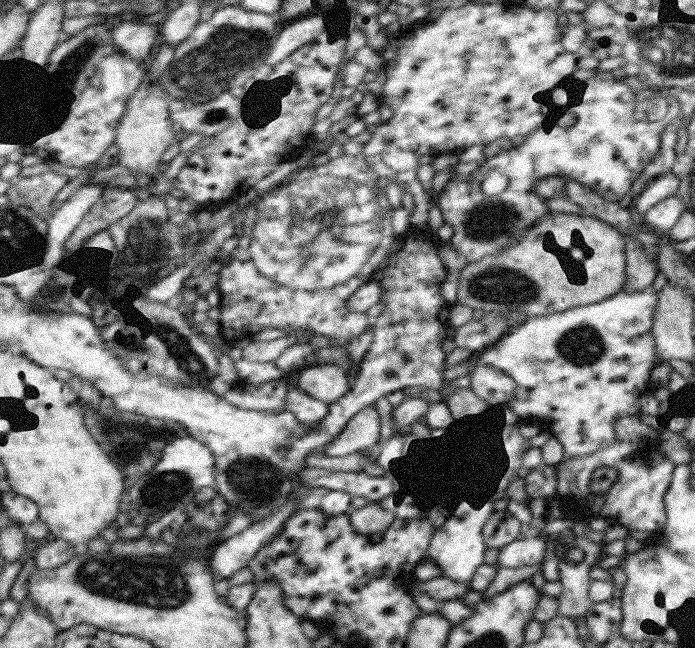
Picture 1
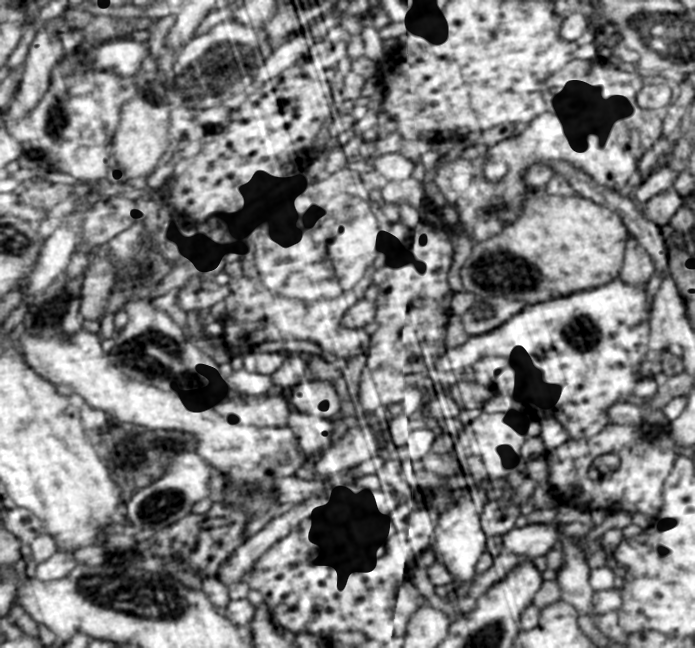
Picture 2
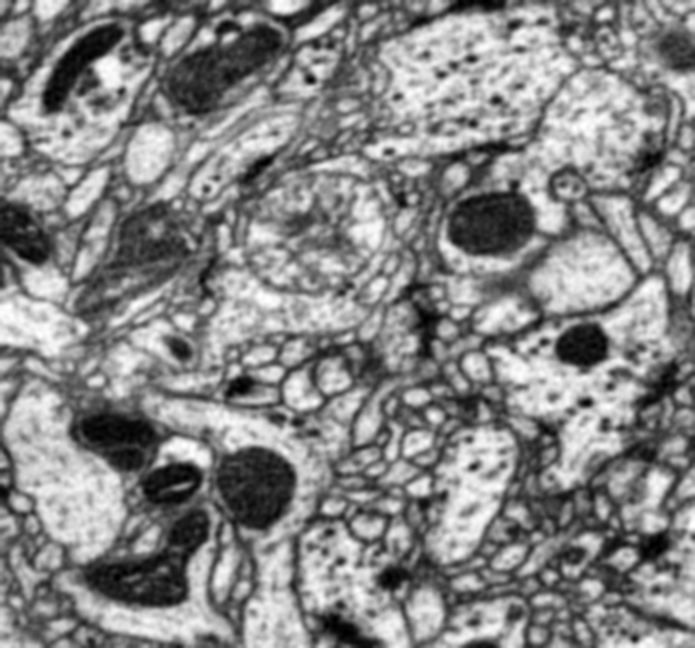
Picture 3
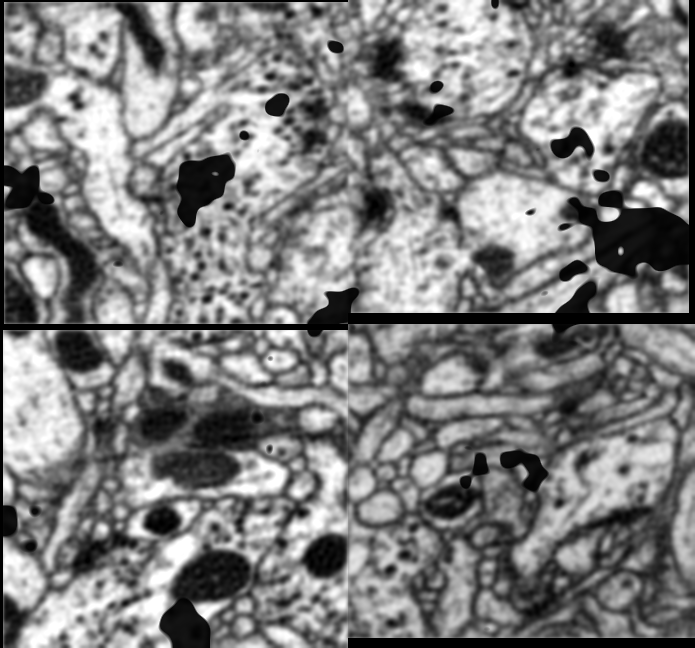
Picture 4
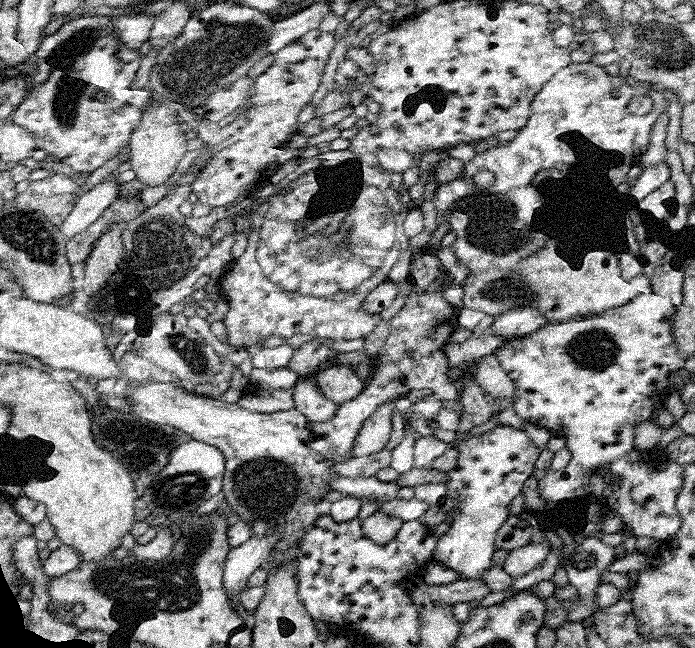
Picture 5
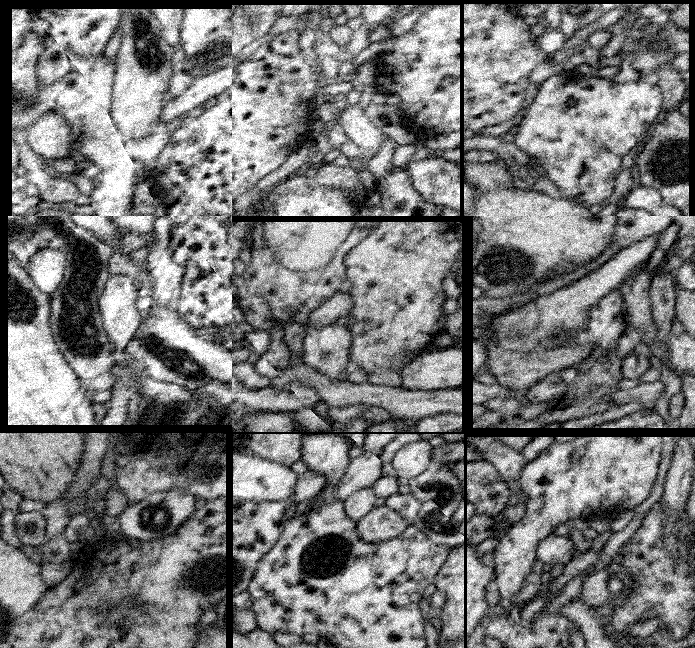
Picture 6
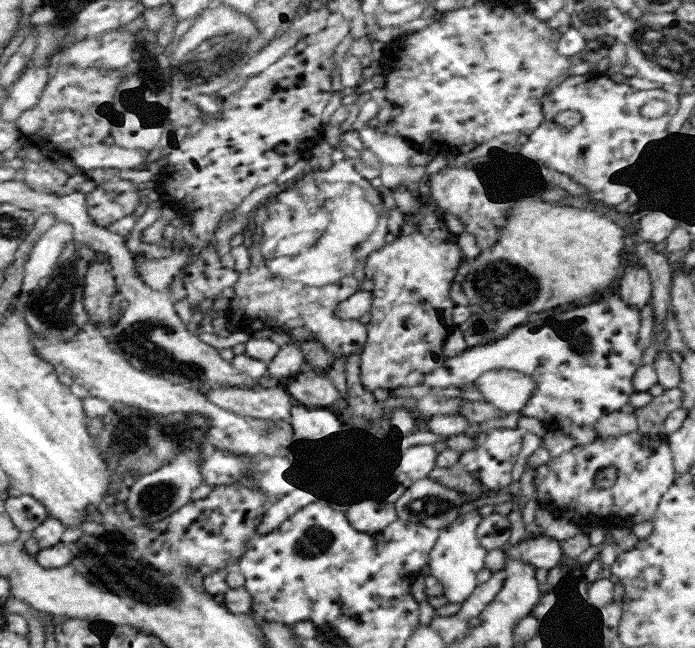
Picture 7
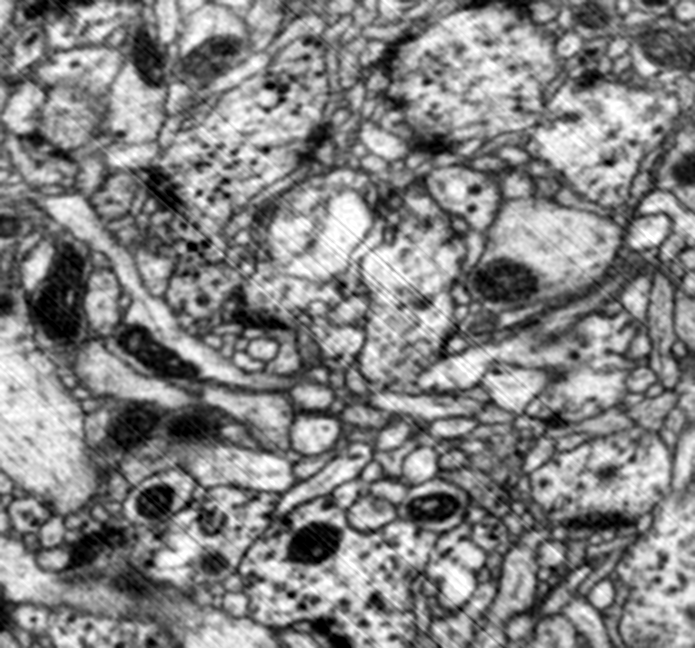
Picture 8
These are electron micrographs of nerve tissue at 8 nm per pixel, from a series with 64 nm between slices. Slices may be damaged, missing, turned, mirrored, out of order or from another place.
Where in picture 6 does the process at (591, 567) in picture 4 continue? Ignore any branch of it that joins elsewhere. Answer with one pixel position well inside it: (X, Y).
(557, 551)

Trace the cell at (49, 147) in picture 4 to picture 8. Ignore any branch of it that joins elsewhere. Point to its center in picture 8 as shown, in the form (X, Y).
(22, 115)

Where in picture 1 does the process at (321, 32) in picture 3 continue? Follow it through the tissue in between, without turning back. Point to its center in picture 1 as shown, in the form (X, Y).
(295, 34)

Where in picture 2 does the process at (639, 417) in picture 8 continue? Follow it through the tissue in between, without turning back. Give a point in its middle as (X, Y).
(676, 386)

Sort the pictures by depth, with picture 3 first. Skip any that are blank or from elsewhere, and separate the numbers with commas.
3, 5, 1, 2, 7, 8, 6, 4

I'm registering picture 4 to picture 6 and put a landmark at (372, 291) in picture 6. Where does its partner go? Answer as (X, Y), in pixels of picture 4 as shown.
(385, 293)

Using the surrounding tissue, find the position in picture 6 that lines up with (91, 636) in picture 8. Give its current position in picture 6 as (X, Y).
(94, 647)

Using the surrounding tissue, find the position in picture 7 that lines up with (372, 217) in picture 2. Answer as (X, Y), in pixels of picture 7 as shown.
(372, 204)

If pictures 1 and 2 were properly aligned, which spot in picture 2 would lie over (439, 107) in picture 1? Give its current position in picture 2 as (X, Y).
(439, 94)

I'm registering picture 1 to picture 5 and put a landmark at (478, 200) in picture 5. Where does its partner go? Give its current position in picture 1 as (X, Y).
(489, 204)

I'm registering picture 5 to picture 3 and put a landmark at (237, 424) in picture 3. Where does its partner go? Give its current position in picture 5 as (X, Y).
(248, 428)

